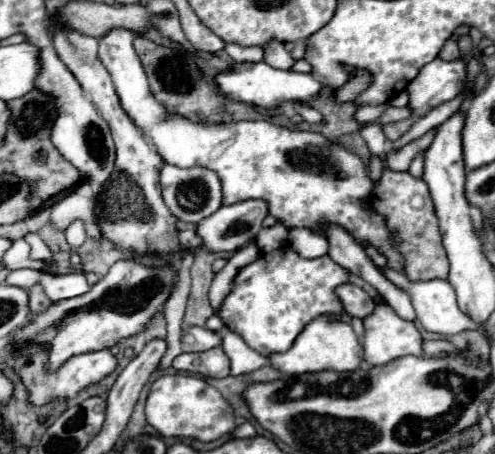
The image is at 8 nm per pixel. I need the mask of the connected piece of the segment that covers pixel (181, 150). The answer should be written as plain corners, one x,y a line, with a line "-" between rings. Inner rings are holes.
111,29
99,39
99,59
113,79
123,109
135,125
153,139
159,155
167,163
213,169
223,183
223,203
233,205
247,199
265,199
269,203
269,213
288,229
309,227
323,233
319,227
323,219
345,227
359,243
373,243
393,269
403,269
403,257
393,249
383,217
361,207
361,201
367,199
373,189
373,181
357,155
319,133
289,131
269,121
201,125
179,115
165,117
163,105
157,103
149,91
145,69
133,49
133,37
135,35
127,29

